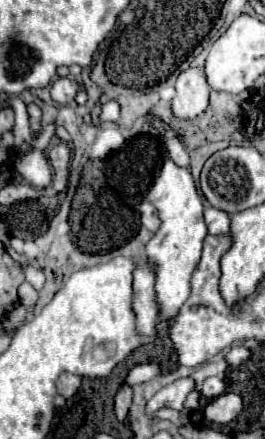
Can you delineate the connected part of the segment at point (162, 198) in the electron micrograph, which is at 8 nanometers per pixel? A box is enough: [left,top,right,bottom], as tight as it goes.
[145,158,207,338]

